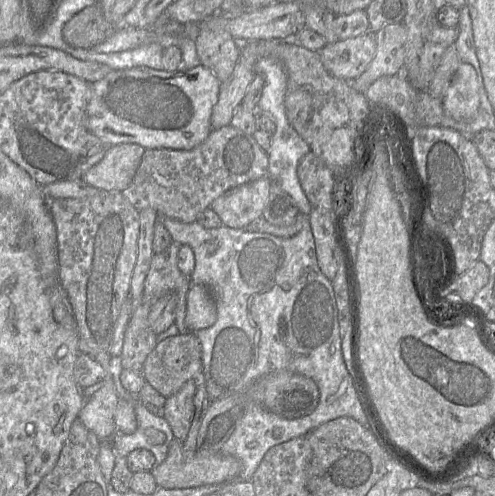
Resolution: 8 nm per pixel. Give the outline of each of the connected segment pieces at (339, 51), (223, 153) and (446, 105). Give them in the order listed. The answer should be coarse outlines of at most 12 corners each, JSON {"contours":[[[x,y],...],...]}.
{"contours":[[[375,33],[319,51],[334,77],[353,81],[375,57]],[[228,125],[191,150],[145,149],[121,193],[191,223],[268,176],[268,154]],[[461,62],[442,101],[456,121],[479,108],[477,74]]]}

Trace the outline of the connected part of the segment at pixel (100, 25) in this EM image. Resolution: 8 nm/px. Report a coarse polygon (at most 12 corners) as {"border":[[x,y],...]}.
{"border":[[95,3],[63,27],[64,41],[92,48],[119,26]]}

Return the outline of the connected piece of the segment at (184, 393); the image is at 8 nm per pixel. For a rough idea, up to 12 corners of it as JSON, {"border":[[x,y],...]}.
{"border":[[195,380],[167,397],[163,417],[174,438],[186,439],[193,419]]}

